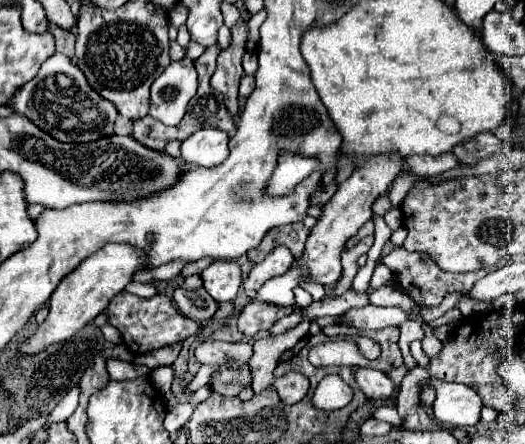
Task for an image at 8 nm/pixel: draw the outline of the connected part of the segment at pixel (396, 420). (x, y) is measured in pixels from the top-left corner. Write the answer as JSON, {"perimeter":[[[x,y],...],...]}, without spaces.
{"perimeter":[[[382,406],[374,412],[373,417],[377,418],[377,420],[389,422],[396,427],[401,427],[402,424],[402,419],[395,407]]]}

